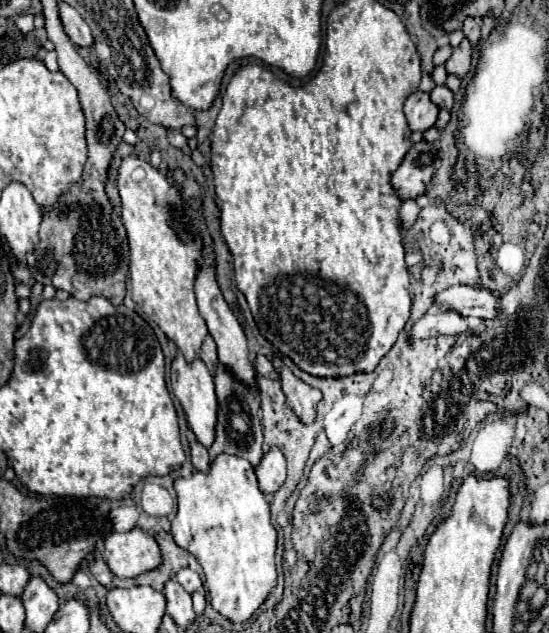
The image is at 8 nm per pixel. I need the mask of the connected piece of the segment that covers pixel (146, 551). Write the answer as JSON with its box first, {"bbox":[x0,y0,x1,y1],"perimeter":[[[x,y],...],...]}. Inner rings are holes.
{"bbox":[104,527,162,577],"perimeter":[[[136,527],[128,533],[112,533],[104,541],[104,557],[116,577],[140,577],[162,563],[160,547],[148,531]]]}

